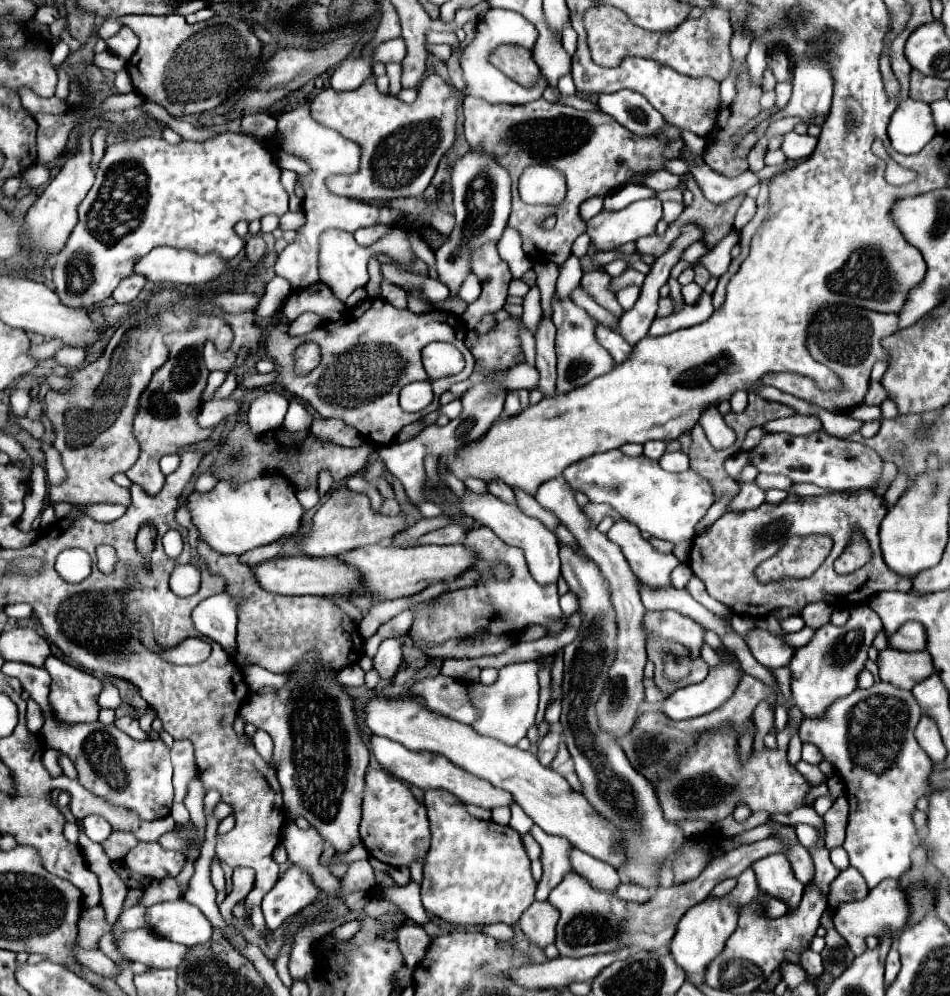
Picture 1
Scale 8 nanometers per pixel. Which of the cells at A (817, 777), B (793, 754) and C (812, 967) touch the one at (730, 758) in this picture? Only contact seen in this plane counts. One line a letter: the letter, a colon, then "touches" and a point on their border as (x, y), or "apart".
A: touches (803, 776)
B: touches (787, 750)
C: apart

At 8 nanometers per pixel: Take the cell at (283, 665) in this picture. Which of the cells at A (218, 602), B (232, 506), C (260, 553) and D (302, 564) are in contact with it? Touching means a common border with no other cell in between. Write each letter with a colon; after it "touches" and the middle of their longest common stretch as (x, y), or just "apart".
A: touches (237, 618)
B: touches (215, 550)
C: touches (243, 563)
D: touches (284, 594)

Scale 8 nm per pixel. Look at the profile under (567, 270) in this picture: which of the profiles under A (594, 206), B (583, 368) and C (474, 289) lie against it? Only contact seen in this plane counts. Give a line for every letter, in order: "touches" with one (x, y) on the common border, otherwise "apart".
A: apart
B: touches (563, 298)
C: apart

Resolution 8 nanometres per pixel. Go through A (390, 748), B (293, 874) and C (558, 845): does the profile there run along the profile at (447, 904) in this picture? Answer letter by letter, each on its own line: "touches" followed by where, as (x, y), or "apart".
A: touches (448, 792)
B: apart
C: touches (535, 890)

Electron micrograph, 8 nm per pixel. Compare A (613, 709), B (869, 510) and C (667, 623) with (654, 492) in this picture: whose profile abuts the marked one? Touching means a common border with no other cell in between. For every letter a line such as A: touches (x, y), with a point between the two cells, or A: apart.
A: touches (567, 482)
B: touches (690, 545)
C: apart

